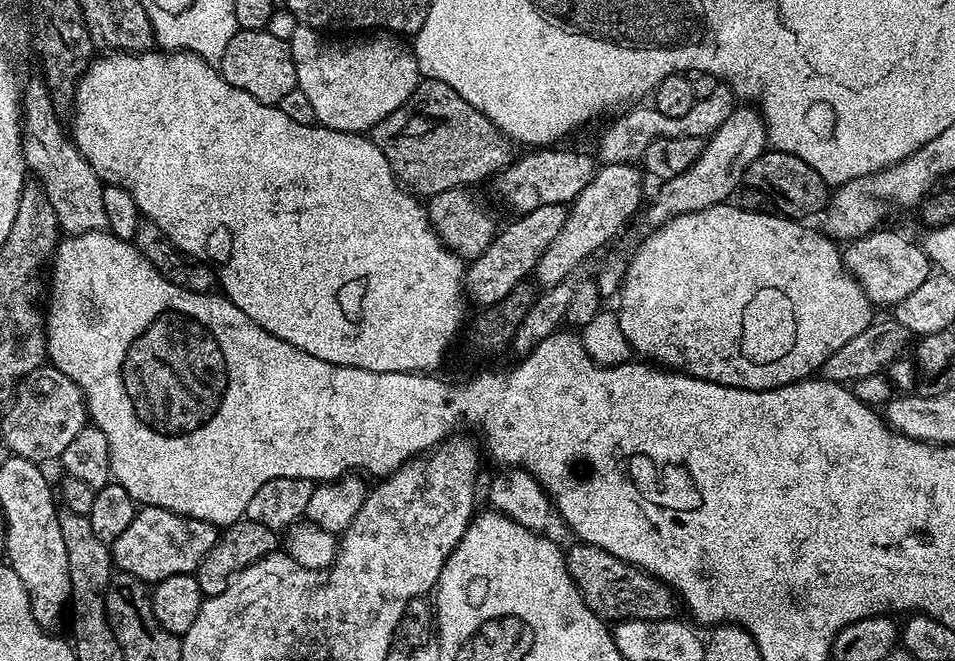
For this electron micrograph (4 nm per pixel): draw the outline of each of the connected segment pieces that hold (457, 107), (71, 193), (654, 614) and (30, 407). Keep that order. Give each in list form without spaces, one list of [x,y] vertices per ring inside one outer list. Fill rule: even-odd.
[[[427,78],[421,79],[412,97],[401,108],[376,124],[370,138],[378,150],[386,154],[396,179],[424,198],[442,194],[442,190],[491,181],[514,159],[513,141],[494,121],[470,106],[470,102],[466,102],[458,90],[446,86],[446,82]]]
[[[36,78],[29,84],[25,83],[22,88],[22,150],[24,151],[24,162],[29,173],[32,172],[37,181],[46,190],[46,196],[50,198],[50,204],[54,206],[54,214],[58,214],[58,222],[65,233],[77,236],[83,232],[103,232],[107,229],[106,209],[102,203],[102,194],[106,187],[100,175],[97,174],[86,162],[86,158],[80,153],[80,149],[72,143],[69,135],[60,126],[58,114],[52,105],[52,99],[48,93],[48,85],[43,79]]]
[[[583,542],[573,543],[567,549],[566,559],[570,574],[586,606],[590,606],[590,610],[594,610],[594,614],[601,620],[605,622],[632,619],[671,620],[677,615],[678,597],[675,591],[658,577],[645,572],[643,568],[622,558],[614,558],[614,554]]]
[[[41,366],[29,376],[26,386],[17,391],[16,401],[4,415],[2,440],[7,451],[39,464],[59,459],[73,438],[88,424],[87,404],[80,387],[51,366]]]

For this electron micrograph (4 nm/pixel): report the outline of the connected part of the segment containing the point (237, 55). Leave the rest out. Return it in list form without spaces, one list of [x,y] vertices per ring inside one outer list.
[[[238,30],[234,38],[230,38],[230,46],[226,46],[226,54],[222,54],[218,65],[220,75],[238,90],[246,90],[260,104],[279,105],[290,90],[296,88],[296,71],[294,58],[287,39],[275,36],[272,30]]]

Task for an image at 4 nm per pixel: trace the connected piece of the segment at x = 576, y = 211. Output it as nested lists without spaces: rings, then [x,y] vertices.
[[[604,164],[597,167],[596,176],[590,182],[590,186],[586,186],[586,190],[582,190],[582,194],[578,194],[578,198],[573,200],[568,208],[568,218],[566,226],[562,228],[558,234],[558,238],[554,240],[546,250],[546,254],[536,264],[534,280],[540,286],[553,286],[560,284],[563,280],[569,279],[573,274],[572,271],[579,266],[583,260],[588,260],[595,254],[599,248],[607,249],[612,239],[627,226],[632,220],[632,215],[641,208],[645,203],[644,200],[644,180],[646,176],[636,164]]]

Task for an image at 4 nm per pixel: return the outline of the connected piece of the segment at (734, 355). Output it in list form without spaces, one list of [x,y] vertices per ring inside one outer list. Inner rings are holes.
[[[725,202],[715,204],[706,210],[698,210],[690,214],[676,216],[668,221],[650,237],[636,254],[632,254],[628,261],[628,272],[625,275],[623,287],[618,295],[618,315],[622,332],[626,334],[629,349],[636,352],[637,357],[648,362],[655,362],[669,370],[684,372],[694,378],[709,380],[722,386],[731,388],[745,388],[764,392],[768,388],[781,388],[787,384],[796,384],[800,380],[809,379],[819,373],[821,366],[836,350],[841,349],[850,339],[861,334],[862,330],[874,320],[874,305],[865,294],[860,283],[852,277],[847,266],[844,265],[842,248],[837,241],[823,231],[815,232],[807,228],[807,223],[796,218],[789,218],[783,214],[772,216],[771,211],[751,212],[742,210],[735,203]]]

